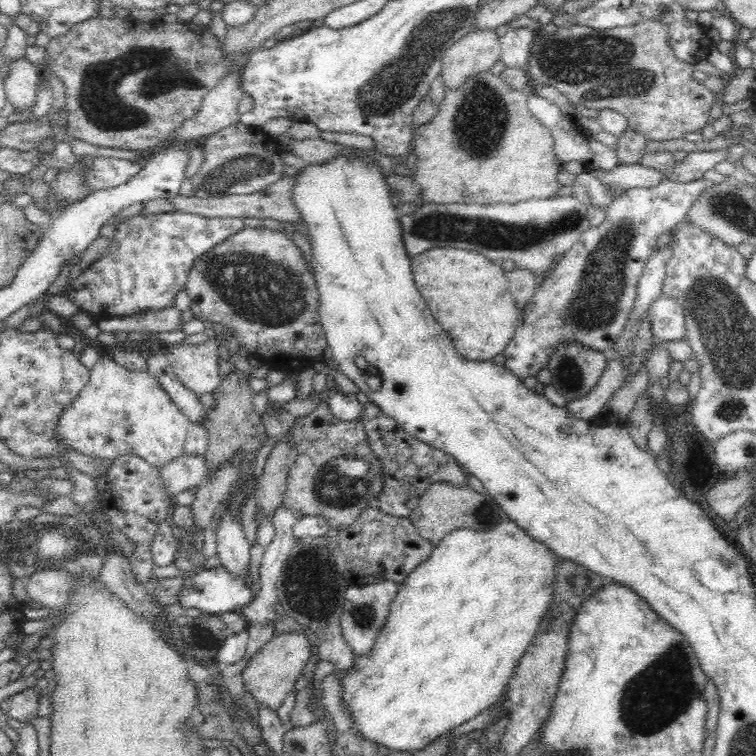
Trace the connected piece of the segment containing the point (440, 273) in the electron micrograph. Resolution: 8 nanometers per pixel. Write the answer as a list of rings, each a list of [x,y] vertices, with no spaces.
[[[432,247],[411,258],[416,288],[420,291],[436,322],[450,334],[458,354],[468,360],[488,361],[500,354],[512,340],[520,310],[510,296],[509,282],[502,266],[497,266],[476,251],[454,247]]]

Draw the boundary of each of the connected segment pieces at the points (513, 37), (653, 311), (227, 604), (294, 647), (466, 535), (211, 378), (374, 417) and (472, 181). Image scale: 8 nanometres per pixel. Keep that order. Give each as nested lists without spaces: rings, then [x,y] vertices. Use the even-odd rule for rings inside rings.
[[[526,28],[508,29],[500,38],[500,61],[508,68],[524,68],[530,60],[532,44],[537,33]]]
[[[663,293],[650,305],[648,319],[654,338],[659,340],[682,340],[686,332],[684,309]]]
[[[216,566],[210,570],[190,575],[189,579],[184,581],[184,585],[181,587],[182,590],[178,592],[177,604],[184,610],[191,608],[200,609],[202,614],[217,615],[230,611],[239,612],[255,598],[253,592],[251,592],[250,584],[252,584],[252,579],[249,571],[246,572],[244,578],[234,578],[227,572],[225,567]]]
[[[285,632],[272,635],[272,638],[251,656],[242,671],[242,678],[246,691],[250,690],[258,705],[280,708],[286,694],[295,690],[294,683],[310,660],[310,646],[304,633]]]
[[[503,515],[500,523],[488,531],[460,528],[447,533],[438,546],[433,547],[430,558],[420,562],[399,585],[396,598],[390,606],[383,629],[376,635],[372,650],[367,655],[355,655],[349,671],[336,674],[341,684],[341,705],[347,710],[352,724],[362,734],[364,740],[396,752],[411,752],[413,755],[414,752],[426,748],[440,736],[446,735],[446,732],[451,732],[456,726],[468,722],[470,718],[488,710],[496,703],[502,692],[506,690],[519,660],[523,657],[527,646],[531,644],[544,613],[548,612],[548,606],[551,605],[557,560],[558,556],[543,543],[537,542],[521,530],[516,523],[508,519],[507,515]]]
[[[210,333],[209,339],[202,344],[178,343],[166,350],[180,382],[197,395],[213,393],[220,384],[219,344]]]
[[[372,401],[363,405],[360,416],[364,423],[370,448],[378,454],[382,462],[384,480],[383,490],[379,493],[381,510],[394,517],[409,518],[419,504],[422,494],[435,483],[448,483],[458,487],[468,487],[468,480],[459,463],[443,450],[432,448],[429,444],[414,438],[396,424],[382,409]]]
[[[472,74],[458,90],[446,90],[439,112],[429,124],[413,130],[412,149],[417,156],[412,180],[420,187],[423,204],[516,204],[532,198],[557,196],[562,186],[557,174],[563,168],[553,149],[548,128],[530,113],[527,100],[531,89],[516,90],[501,75]]]

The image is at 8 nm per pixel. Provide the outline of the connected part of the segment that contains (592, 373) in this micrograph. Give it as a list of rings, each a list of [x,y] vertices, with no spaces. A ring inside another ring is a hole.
[[[568,342],[554,348],[547,368],[551,372],[551,384],[570,402],[594,390],[606,366],[607,353]]]

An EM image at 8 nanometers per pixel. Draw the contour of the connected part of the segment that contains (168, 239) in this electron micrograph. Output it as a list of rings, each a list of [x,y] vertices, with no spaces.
[[[140,212],[126,217],[118,222],[114,235],[104,256],[100,256],[90,268],[80,277],[76,277],[69,285],[61,290],[60,294],[71,300],[82,312],[98,317],[132,316],[144,314],[150,310],[174,307],[176,294],[185,288],[188,272],[203,254],[232,234],[240,232],[244,226],[244,218],[208,218],[197,214],[180,212],[164,212],[154,214]]]

